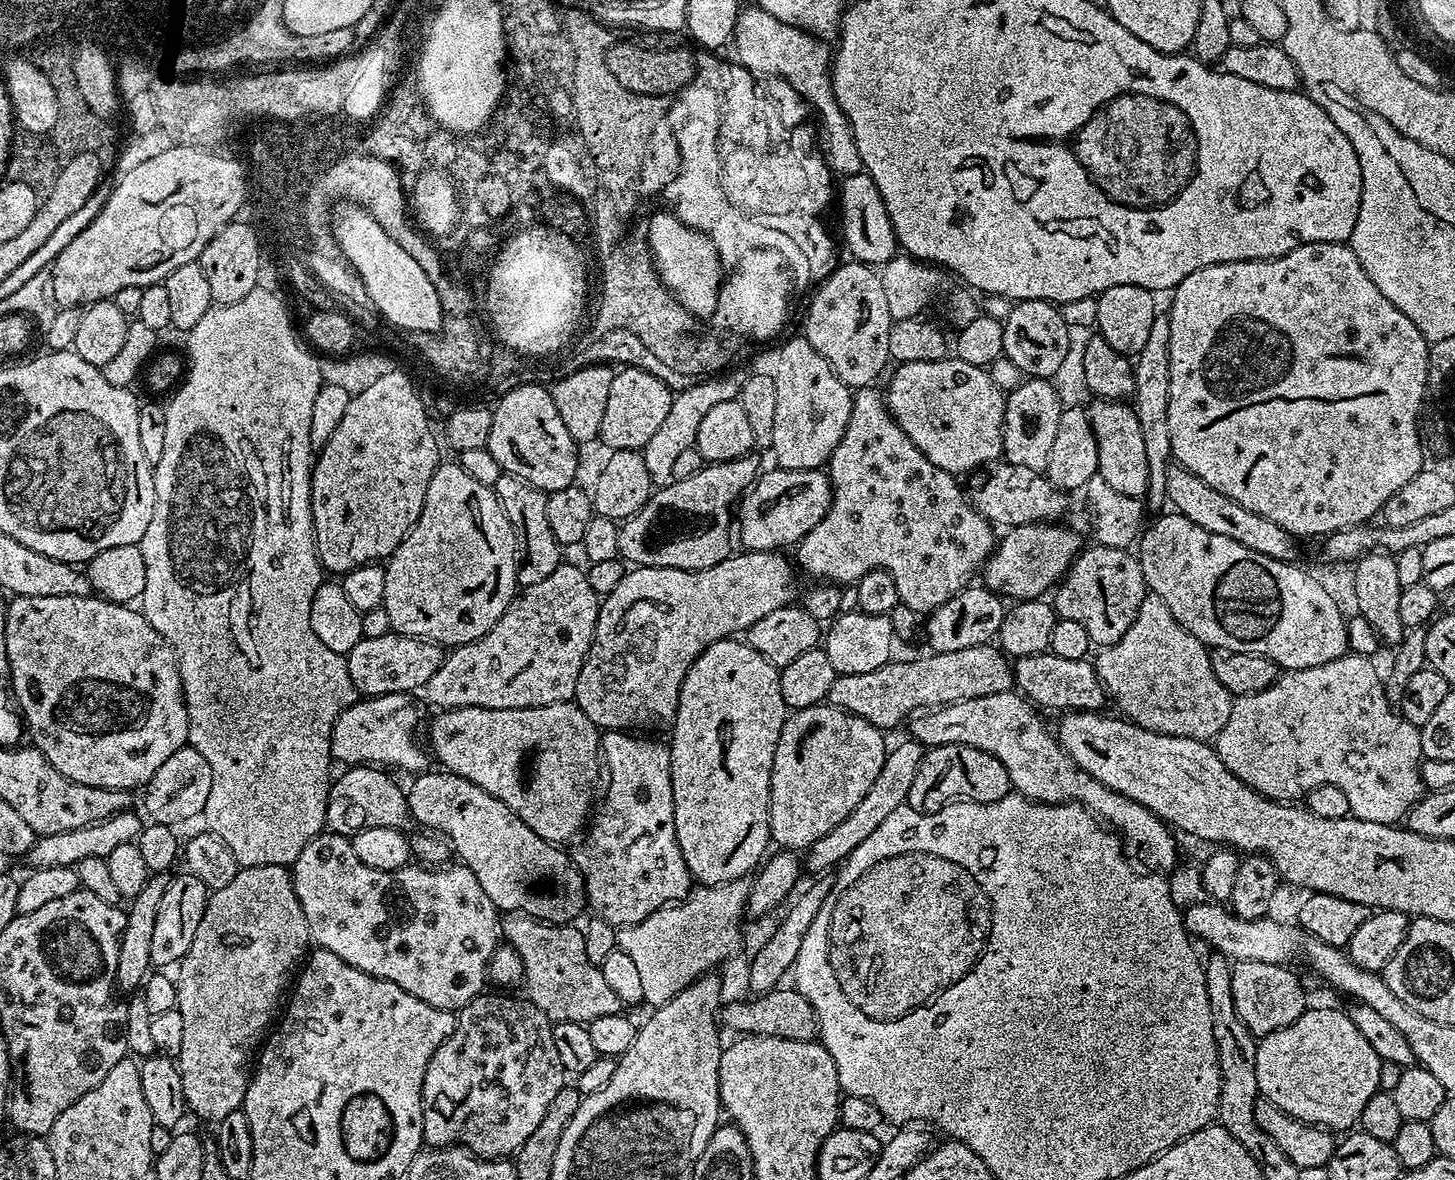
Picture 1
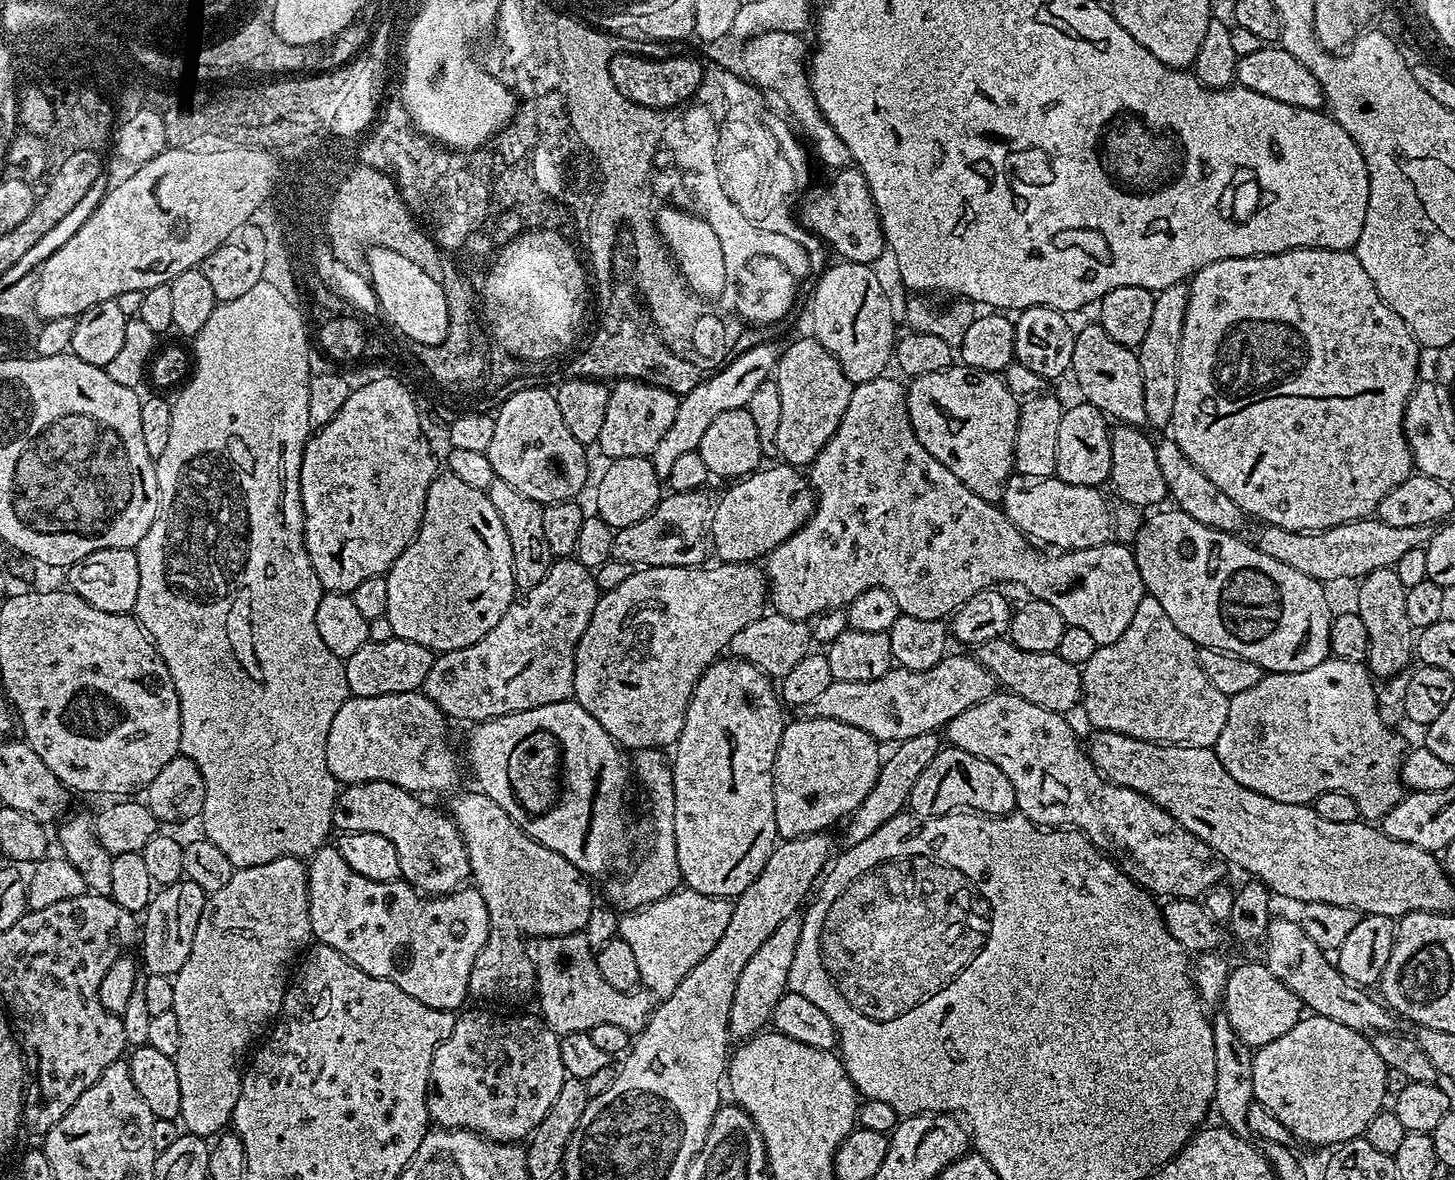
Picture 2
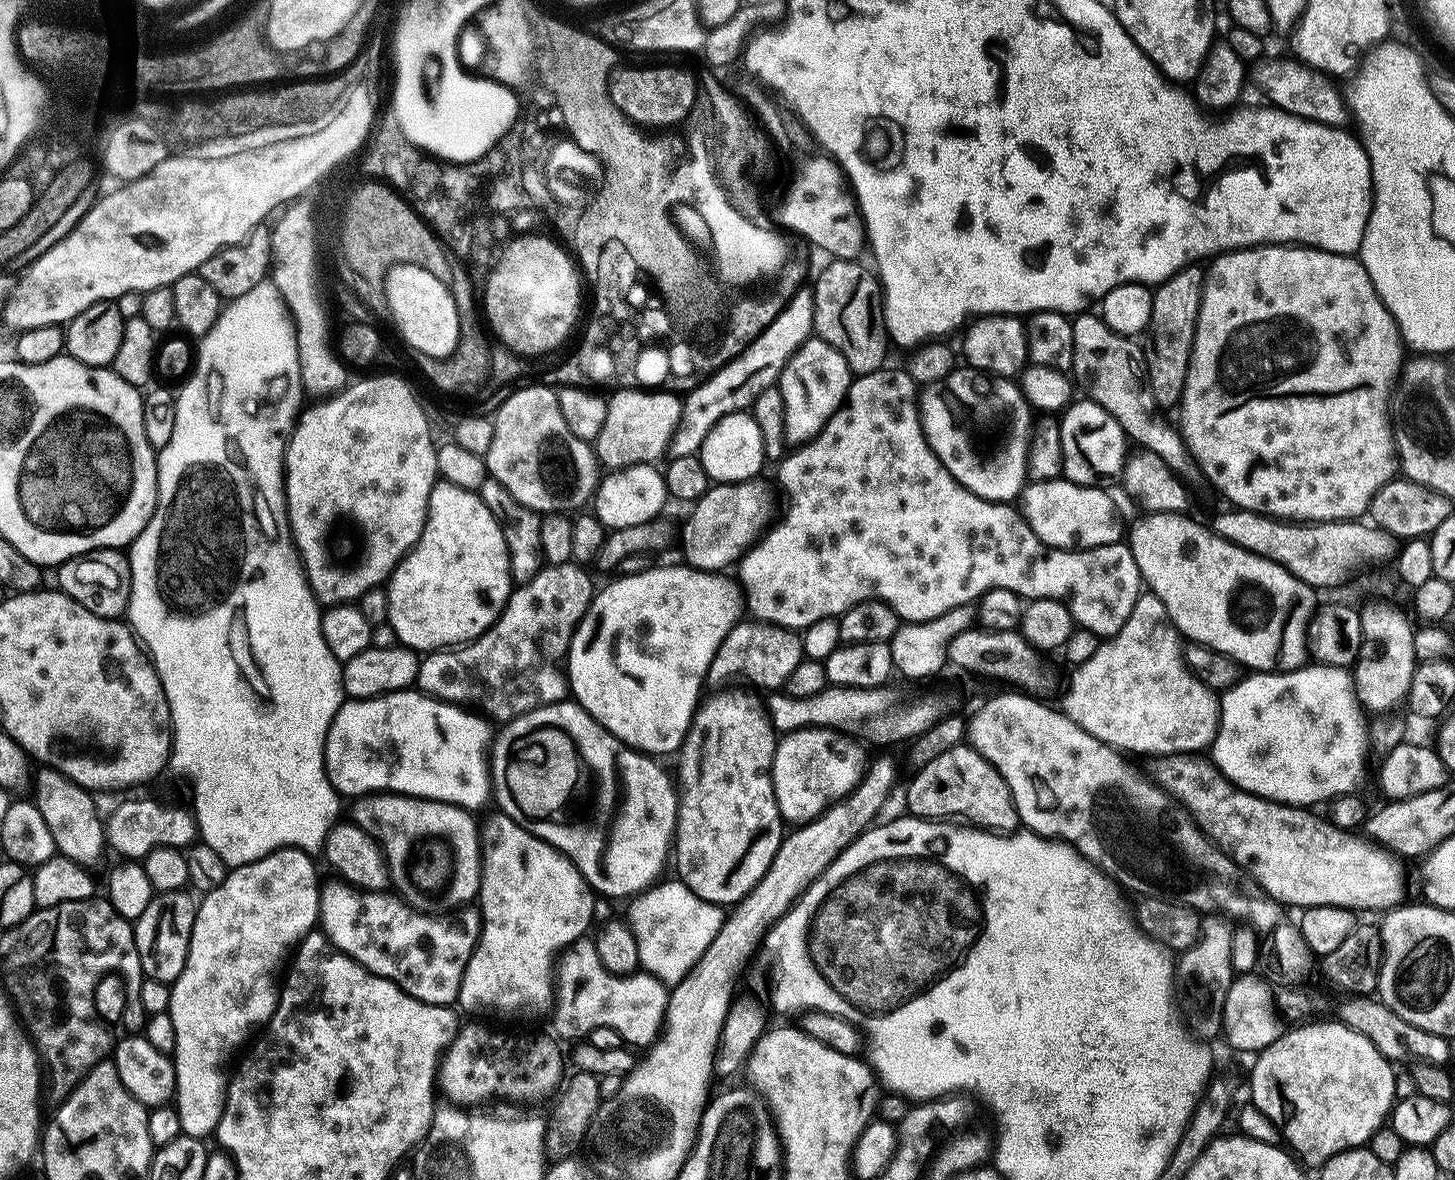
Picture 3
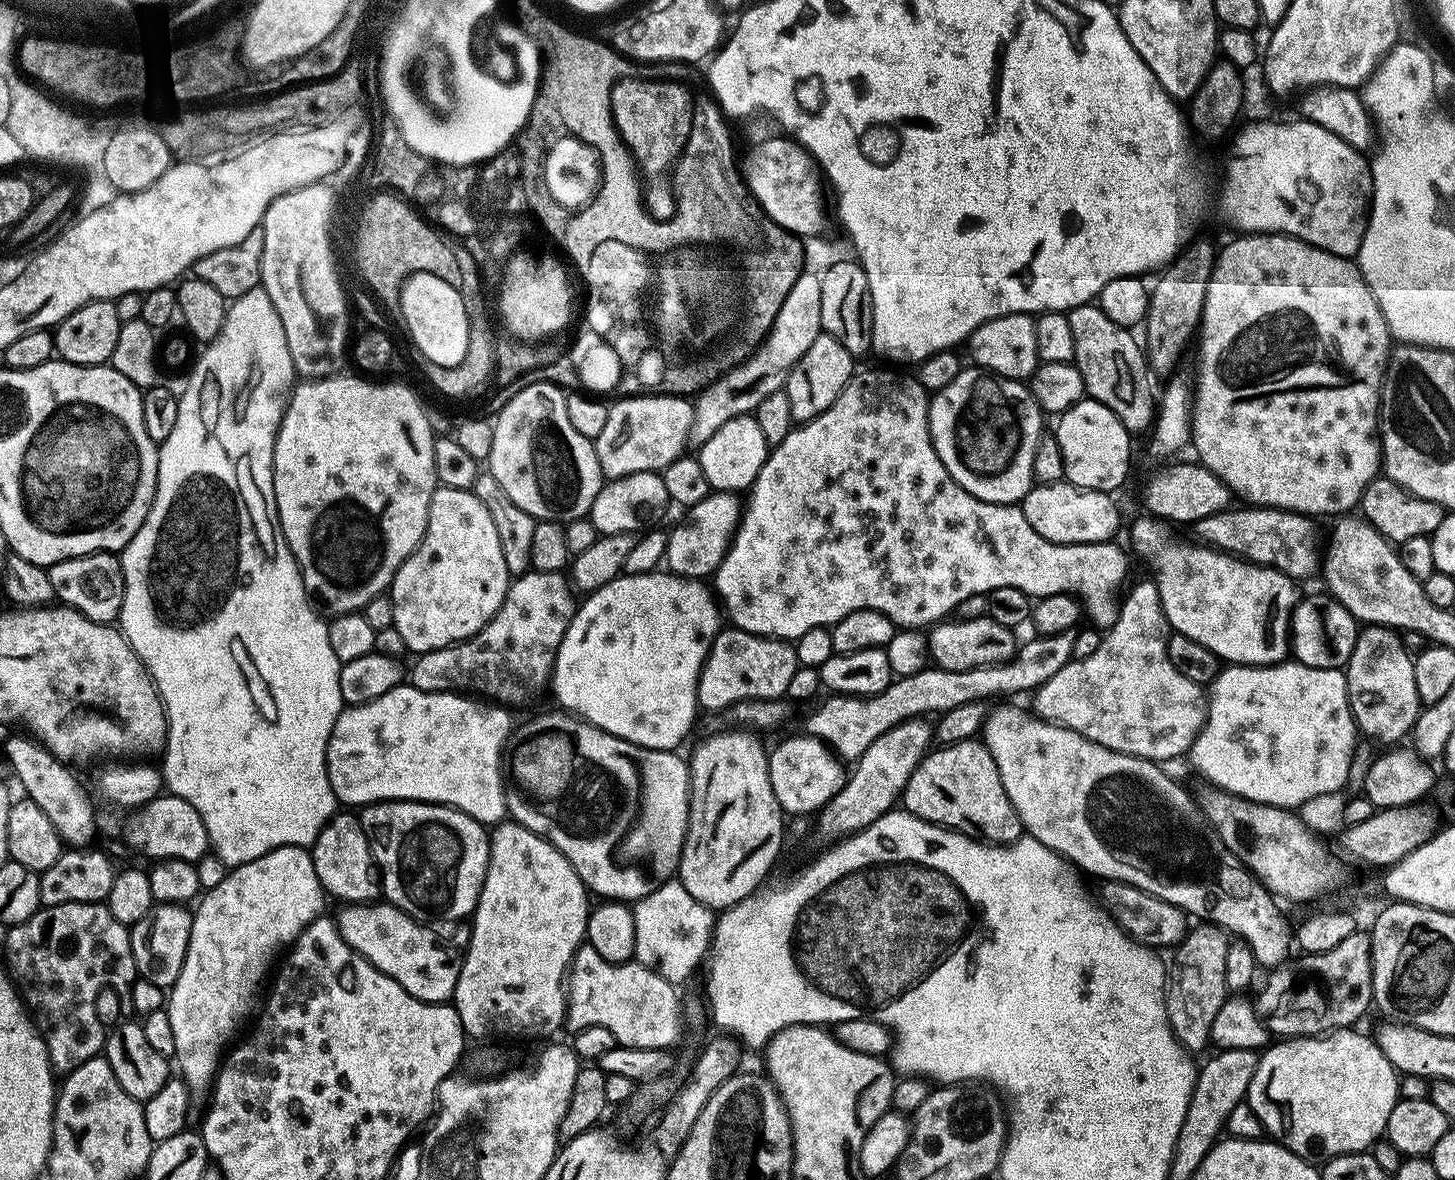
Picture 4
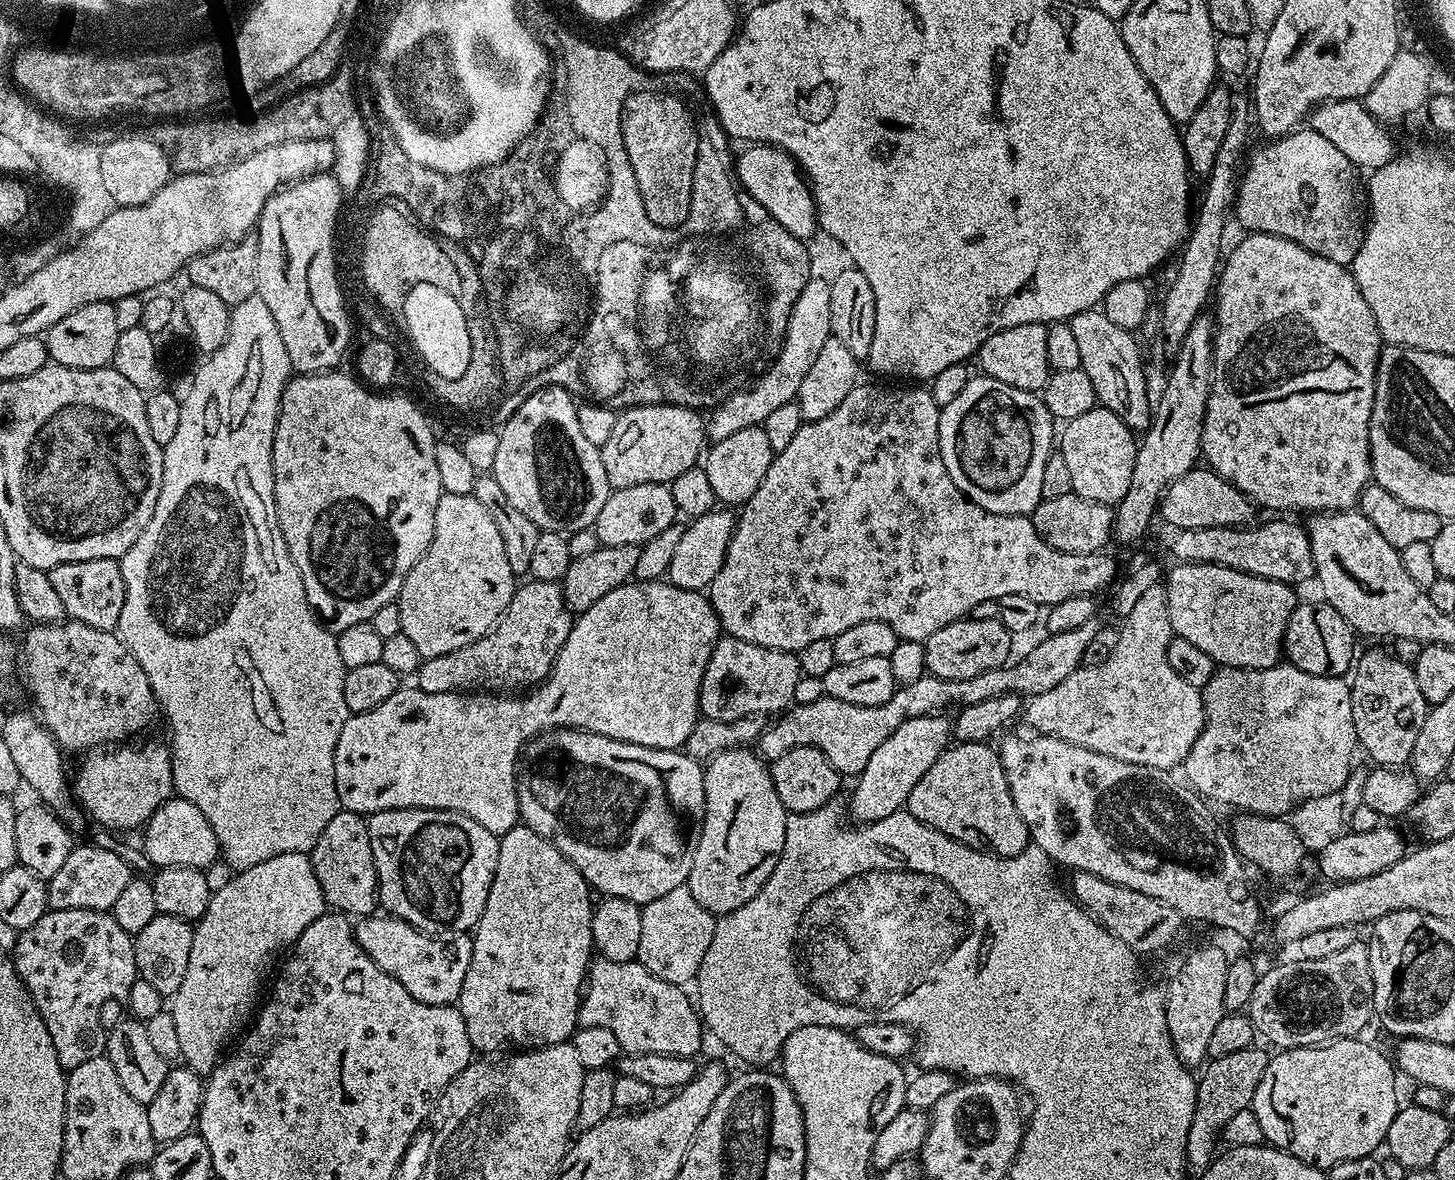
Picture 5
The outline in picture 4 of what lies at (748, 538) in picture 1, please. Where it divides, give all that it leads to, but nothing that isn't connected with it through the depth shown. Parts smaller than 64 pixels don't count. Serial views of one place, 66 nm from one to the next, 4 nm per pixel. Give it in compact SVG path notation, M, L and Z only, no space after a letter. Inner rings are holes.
M713 491L687 509L688 521L667 533L666 568L678 576L708 578L720 567L742 521L741 497L734 492ZM708 576L708 577L704 577Z

